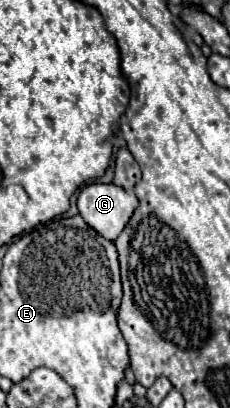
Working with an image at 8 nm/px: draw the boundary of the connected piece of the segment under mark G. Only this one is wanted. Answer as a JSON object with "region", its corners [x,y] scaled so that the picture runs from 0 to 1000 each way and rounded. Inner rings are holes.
{"region":[[[383,451],[339,475],[339,515],[357,534],[470,588],[513,583],[591,505],[591,475],[504,451]]]}

